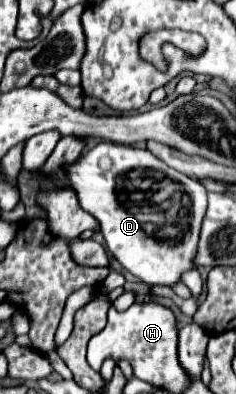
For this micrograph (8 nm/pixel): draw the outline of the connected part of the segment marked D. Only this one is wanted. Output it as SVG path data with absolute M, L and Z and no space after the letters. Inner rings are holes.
M110 141L98 143L74 165L66 165L64 171L72 181L82 209L100 221L106 247L122 263L122 267L126 267L140 281L148 285L172 287L180 283L184 271L196 267L192 265L192 257L196 257L200 225L204 221L204 209L208 207L208 191L198 179L170 169L148 149L116 145ZM164 177L174 183L180 181L184 195L190 197L188 219L174 217L170 207L164 211L160 209L160 203L164 201L164 197L160 197L160 181Z

